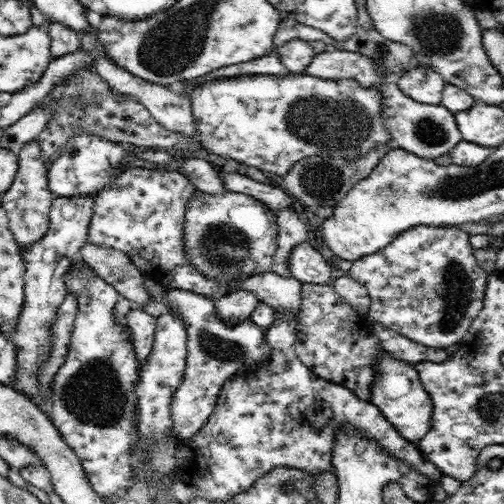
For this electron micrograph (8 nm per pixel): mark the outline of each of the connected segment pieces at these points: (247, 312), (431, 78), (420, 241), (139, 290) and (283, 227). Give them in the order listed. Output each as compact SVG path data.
M238 290L224 295L220 300L214 302L214 307L216 307L217 317L232 327L249 319L258 304L260 301L254 293Z
M414 65L397 80L404 94L422 104L438 105L446 84L440 73L426 66Z
M454 225L413 226L403 230L381 251L368 258L360 257L355 260L349 275L367 289L371 304L366 316L371 321L378 321L409 340L430 348L445 349L462 341L472 321L483 308L489 276L478 266L473 255L474 249L468 242L469 237L470 234Z
M87 240L79 254L79 259L116 289L121 297L141 307L151 299L142 271L121 250L94 245Z
M282 208L276 211L276 223L278 223L277 249L273 256L272 271L278 275L290 276L290 254L294 246L298 246L308 240L308 231L300 217L300 211L294 208Z

